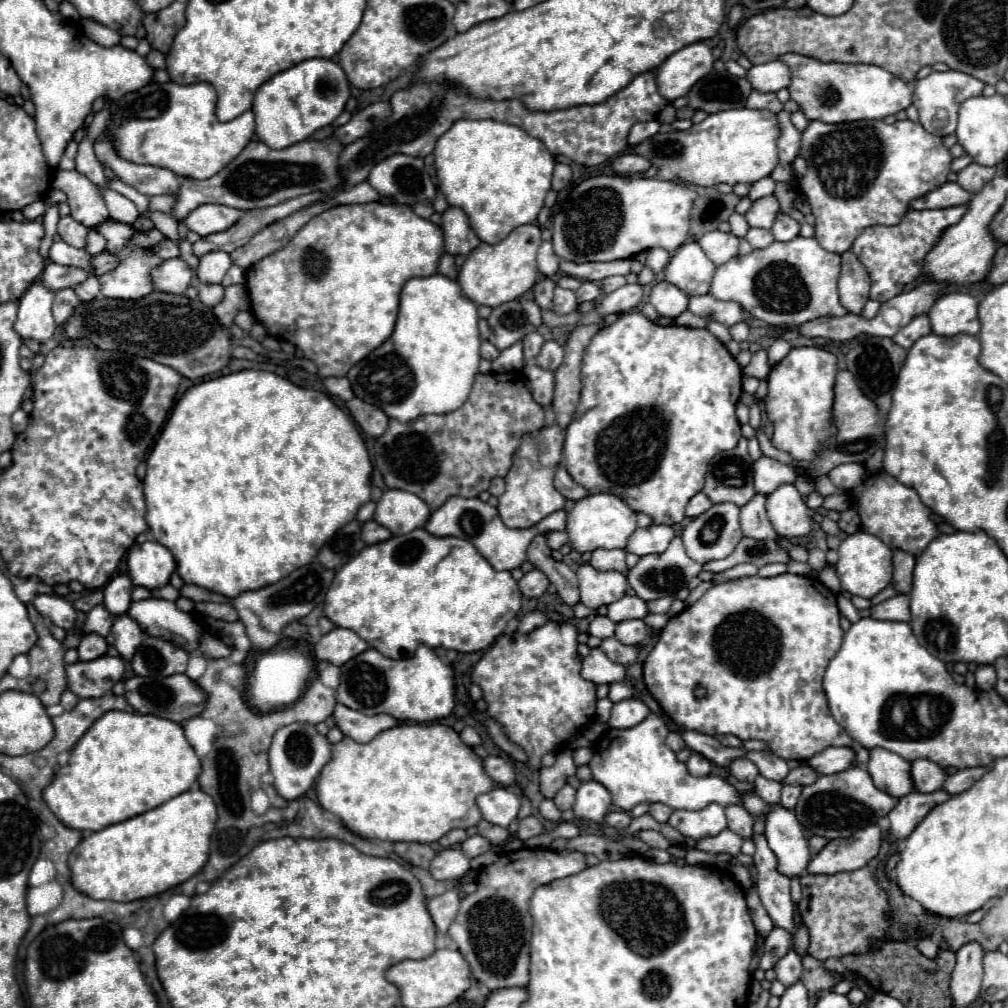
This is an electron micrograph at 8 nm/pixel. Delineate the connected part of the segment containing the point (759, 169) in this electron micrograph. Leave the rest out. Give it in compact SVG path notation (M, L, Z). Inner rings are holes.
M730 109L708 115L702 123L692 125L686 131L660 131L642 145L634 147L634 153L646 157L658 167L660 179L682 179L702 187L718 183L756 183L772 173L778 165L776 139L780 135L776 113L766 109Z

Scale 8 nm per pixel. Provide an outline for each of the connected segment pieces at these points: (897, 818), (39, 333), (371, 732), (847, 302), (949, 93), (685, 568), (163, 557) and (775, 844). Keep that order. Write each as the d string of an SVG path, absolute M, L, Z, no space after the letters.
M934 791L934 793L908 793L904 797L900 797L898 805L888 813L888 821L890 821L890 829L888 829L888 841L904 841L914 829L916 825L926 817L926 813L946 801L950 795L942 793L942 791Z
M36 281L22 297L18 307L18 319L14 329L22 339L48 341L56 331L56 321L52 317L52 301L54 291Z
M336 705L334 709L334 721L342 729L344 735L352 737L358 743L368 743L372 741L378 733L396 727L400 721L394 719L392 715L364 715L360 711L354 711L346 705Z
M852 251L842 253L842 273L838 281L840 303L848 313L860 313L868 301L870 277Z
M948 69L944 73L934 71L928 77L916 81L914 83L914 107L920 113L922 127L934 135L940 135L940 137L954 133L960 103L970 97L982 95L982 89L984 89L982 81L978 81L976 77L970 77L966 73L960 73L960 71L952 71L952 69Z
M676 537L664 553L640 557L636 567L632 567L628 571L628 583L636 591L638 597L642 597L644 601L652 601L652 599L660 599L660 597L666 597L666 595L676 595L700 571L702 571L702 565L686 555L680 537Z
M158 541L134 543L126 555L126 563L132 583L146 589L164 587L176 571L172 553Z
M782 805L772 807L766 817L764 835L778 859L778 871L790 879L800 877L810 863L810 851L794 811L784 809Z

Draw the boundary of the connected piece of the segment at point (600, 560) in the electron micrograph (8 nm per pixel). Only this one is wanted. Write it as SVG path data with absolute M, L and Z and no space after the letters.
M594 549L592 551L592 559L590 565L594 565L594 569L602 569L602 571L622 571L626 573L626 551L624 549Z

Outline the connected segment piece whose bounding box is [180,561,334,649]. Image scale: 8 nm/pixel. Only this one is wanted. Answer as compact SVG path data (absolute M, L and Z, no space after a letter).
M312 561L310 567L296 569L294 573L290 573L290 577L284 577L280 583L268 585L266 589L256 589L254 593L242 593L242 597L234 597L234 599L218 597L218 593L210 593L208 589L202 589L196 585L182 585L180 595L188 597L196 603L198 601L214 601L214 603L228 603L230 601L236 607L240 621L246 625L246 633L248 633L250 641L258 649L270 649L272 645L276 645L280 641L284 625L288 625L290 621L306 617L316 605L320 605L324 601L332 579L334 579L334 569L320 567L318 561Z

